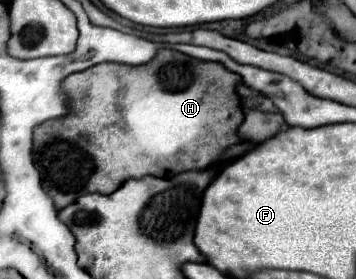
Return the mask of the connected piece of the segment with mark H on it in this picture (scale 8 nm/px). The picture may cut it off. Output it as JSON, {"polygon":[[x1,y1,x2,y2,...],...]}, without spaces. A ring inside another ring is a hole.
{"polygon":[[169,48,157,50,155,58,141,66,98,64,85,72,67,76,61,82,61,92,69,96,69,112,61,118,43,122,33,130,33,162,41,174,43,190,53,198,55,208,61,210,73,204,81,194,109,194,127,178,205,170,217,162,229,146,239,142,237,128,243,122,241,102,235,92,239,80,237,74,217,62,201,62],[99,136,104,136,100,143,97,142]]}

